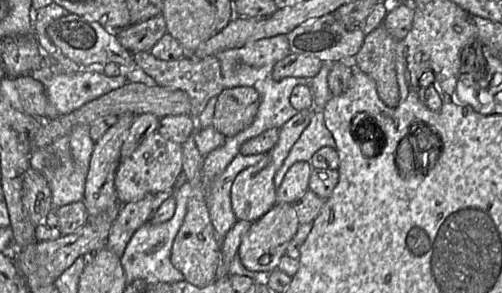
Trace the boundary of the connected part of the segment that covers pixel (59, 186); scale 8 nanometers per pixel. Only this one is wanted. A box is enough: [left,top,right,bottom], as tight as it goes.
[30,135,87,210]

